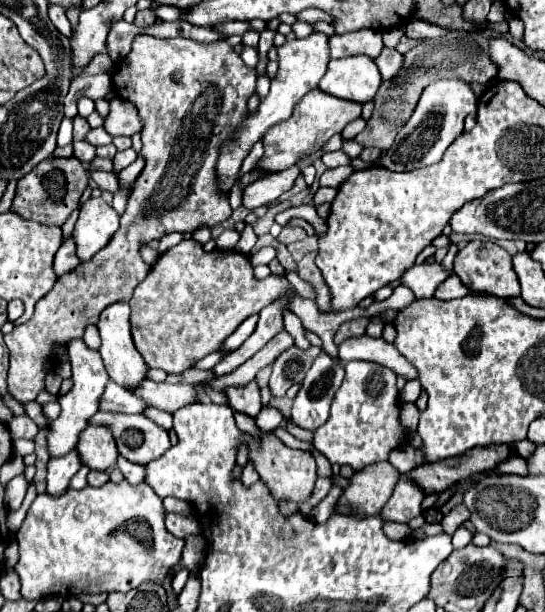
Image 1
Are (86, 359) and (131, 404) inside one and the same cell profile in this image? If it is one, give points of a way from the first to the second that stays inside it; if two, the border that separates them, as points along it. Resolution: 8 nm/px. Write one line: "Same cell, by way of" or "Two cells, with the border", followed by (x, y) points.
Two cells, with the border (98, 410), (98, 404), (100, 402), (101, 395), (104, 393), (105, 387), (108, 385), (108, 382), (110, 380)

